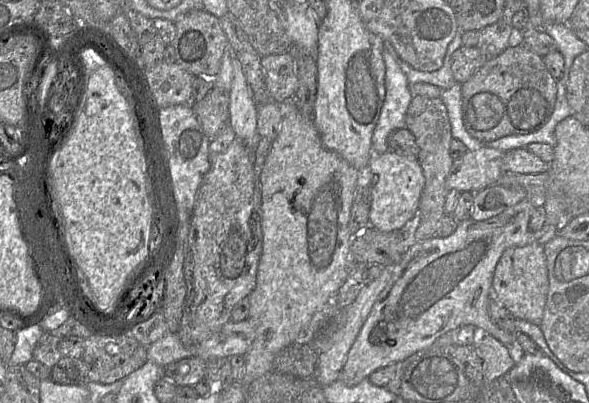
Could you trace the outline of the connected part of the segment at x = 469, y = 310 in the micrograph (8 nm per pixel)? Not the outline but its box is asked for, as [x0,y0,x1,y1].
[339,198,535,387]

